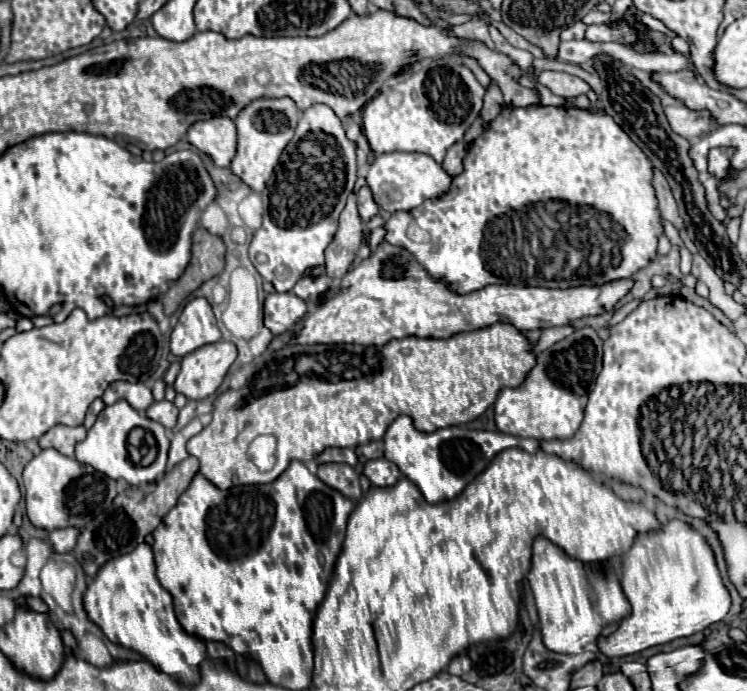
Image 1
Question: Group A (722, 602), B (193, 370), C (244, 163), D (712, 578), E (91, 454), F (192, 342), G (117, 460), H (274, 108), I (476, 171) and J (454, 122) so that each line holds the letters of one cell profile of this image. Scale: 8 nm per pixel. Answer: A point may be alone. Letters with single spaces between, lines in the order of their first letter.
A D
B
C H
E G
F
I
J

